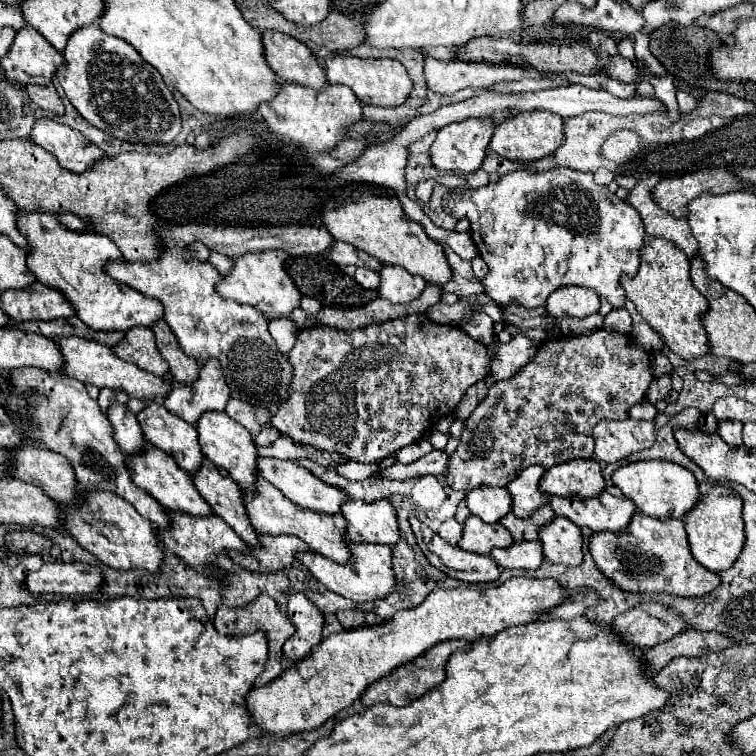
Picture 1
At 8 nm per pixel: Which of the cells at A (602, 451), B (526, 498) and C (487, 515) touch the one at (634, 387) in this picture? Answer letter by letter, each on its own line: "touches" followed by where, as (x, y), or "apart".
A: touches (595, 425)
B: touches (523, 469)
C: touches (486, 484)

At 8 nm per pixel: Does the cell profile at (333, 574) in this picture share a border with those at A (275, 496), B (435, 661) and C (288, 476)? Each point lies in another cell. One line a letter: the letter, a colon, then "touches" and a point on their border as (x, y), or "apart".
A: touches (332, 558)
B: apart
C: apart

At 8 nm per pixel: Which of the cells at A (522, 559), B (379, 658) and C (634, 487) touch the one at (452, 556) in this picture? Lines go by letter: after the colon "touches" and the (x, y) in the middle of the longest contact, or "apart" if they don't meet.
A: touches (494, 561)
B: touches (487, 584)
C: apart

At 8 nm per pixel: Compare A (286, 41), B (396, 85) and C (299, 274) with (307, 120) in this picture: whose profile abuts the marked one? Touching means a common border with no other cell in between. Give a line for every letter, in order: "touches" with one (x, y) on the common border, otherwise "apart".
A: touches (302, 84)
B: touches (345, 85)
C: apart

